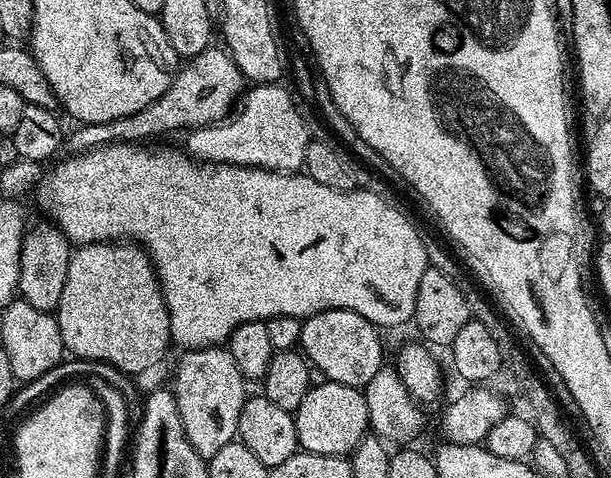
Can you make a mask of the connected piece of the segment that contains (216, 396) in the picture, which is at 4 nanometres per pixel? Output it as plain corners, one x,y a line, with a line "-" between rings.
225,347
189,349
182,355
173,384
175,402
189,443
193,443
199,455
210,459
225,443
236,440
241,407
249,396
248,386
241,371
237,371
237,363
233,363
233,355

